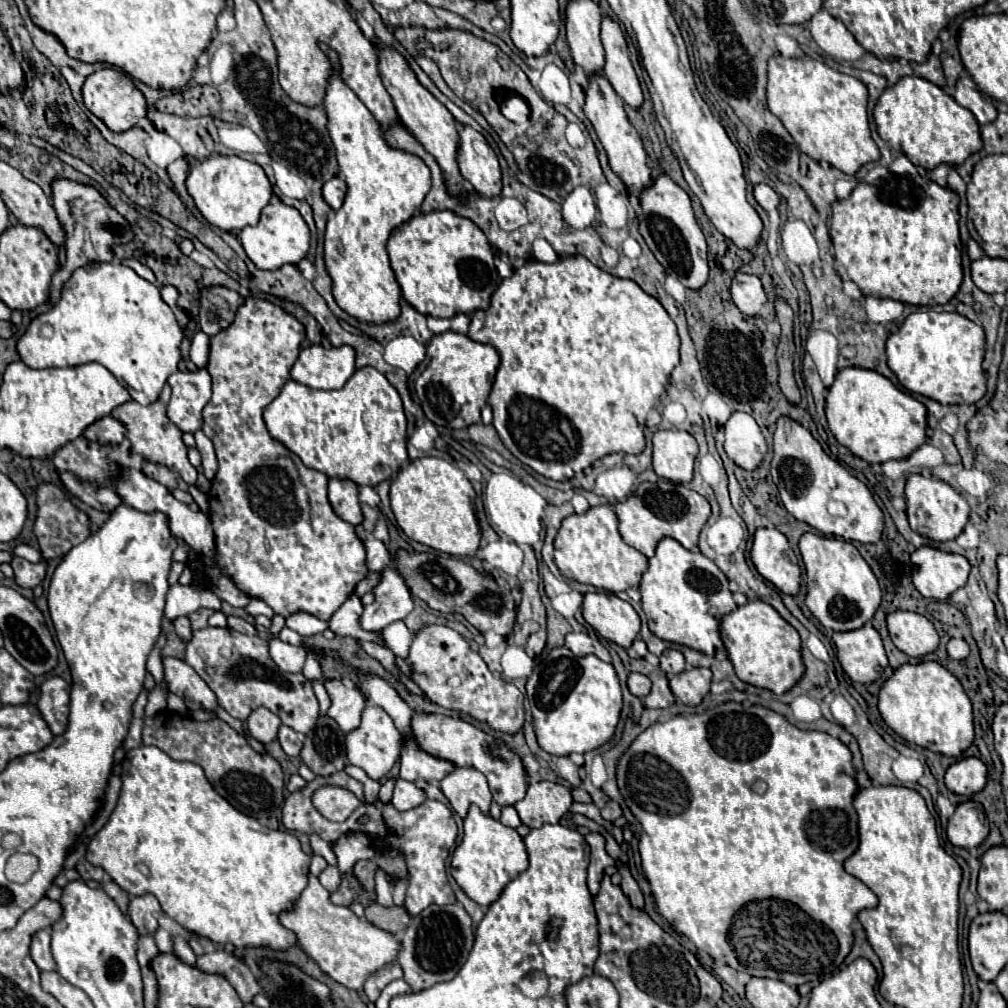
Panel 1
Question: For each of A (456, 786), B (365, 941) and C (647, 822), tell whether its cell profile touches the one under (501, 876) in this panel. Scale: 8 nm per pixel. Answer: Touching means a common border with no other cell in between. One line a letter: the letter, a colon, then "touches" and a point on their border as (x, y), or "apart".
A: touches (477, 806)
B: apart
C: apart

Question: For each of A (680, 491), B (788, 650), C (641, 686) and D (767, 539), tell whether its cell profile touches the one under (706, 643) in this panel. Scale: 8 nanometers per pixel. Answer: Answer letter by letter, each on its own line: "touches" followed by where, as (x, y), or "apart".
A: touches (675, 540)
B: touches (719, 626)
C: apart
D: apart

